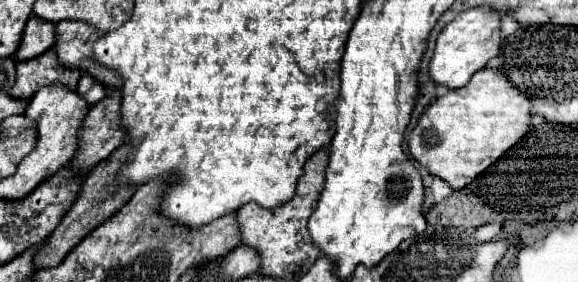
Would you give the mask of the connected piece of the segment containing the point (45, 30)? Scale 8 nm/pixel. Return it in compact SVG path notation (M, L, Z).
M32 16L28 20L28 26L24 30L20 48L16 52L16 60L30 60L34 56L40 56L42 52L50 50L54 46L54 22L44 22L38 16Z

